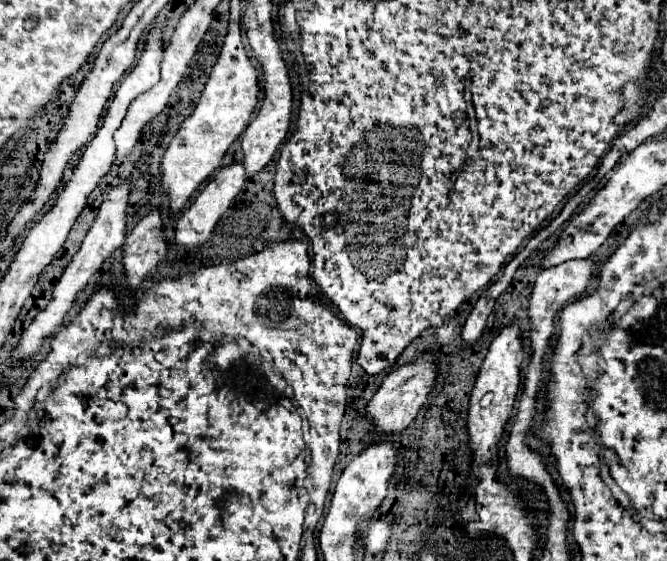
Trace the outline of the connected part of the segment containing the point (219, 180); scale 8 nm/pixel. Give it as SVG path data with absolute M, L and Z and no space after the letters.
M232 162L232 164L224 166L222 170L218 170L214 174L214 178L210 178L206 188L196 196L196 200L178 218L176 228L174 228L176 242L184 248L196 248L200 242L206 242L212 236L212 230L214 230L216 222L220 220L222 212L226 212L230 208L232 202L228 202L228 200L232 200L242 190L244 184L246 184L246 170L240 162Z

